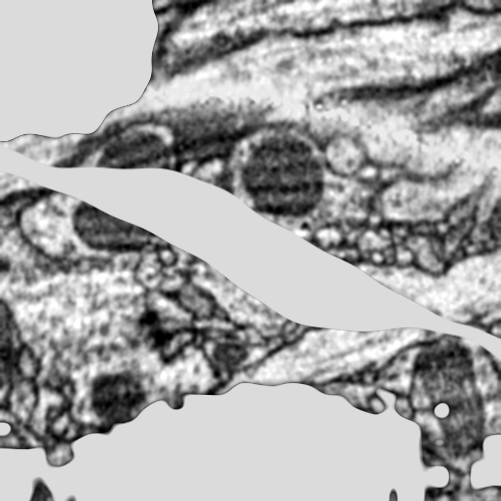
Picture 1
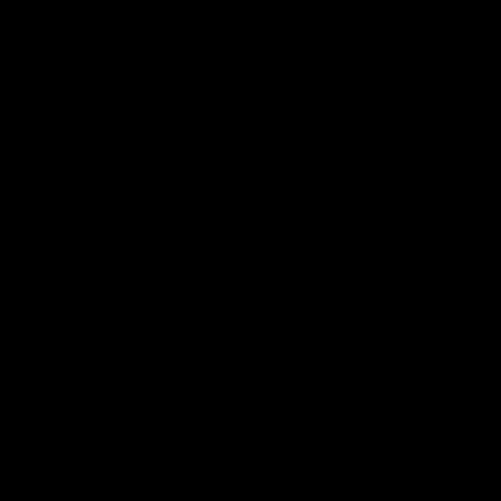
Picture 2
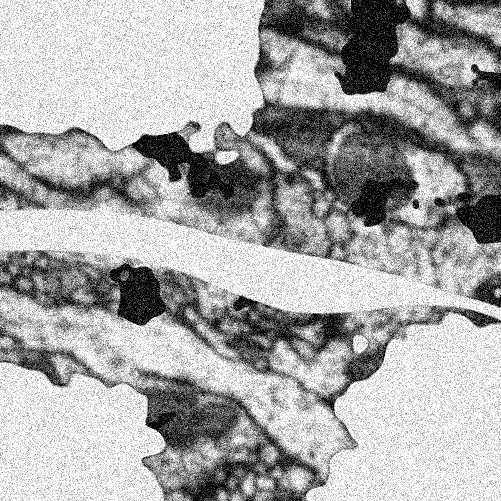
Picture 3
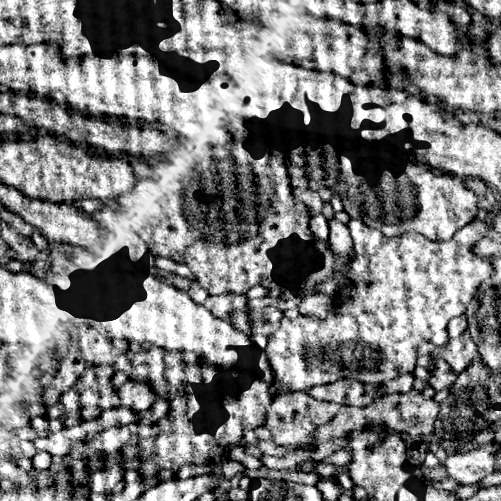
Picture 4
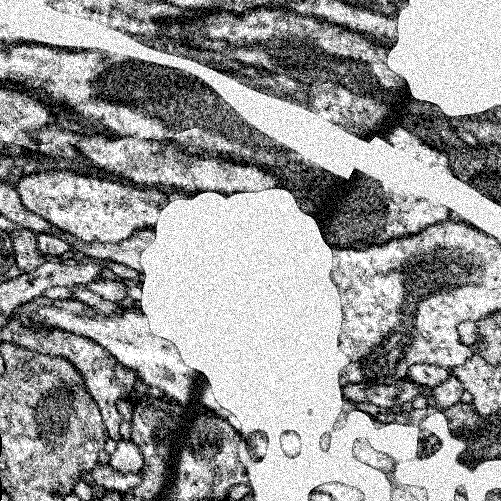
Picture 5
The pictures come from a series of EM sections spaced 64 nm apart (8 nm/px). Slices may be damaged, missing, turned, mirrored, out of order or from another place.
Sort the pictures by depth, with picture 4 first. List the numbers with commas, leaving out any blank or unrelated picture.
4, 1, 3, 5

